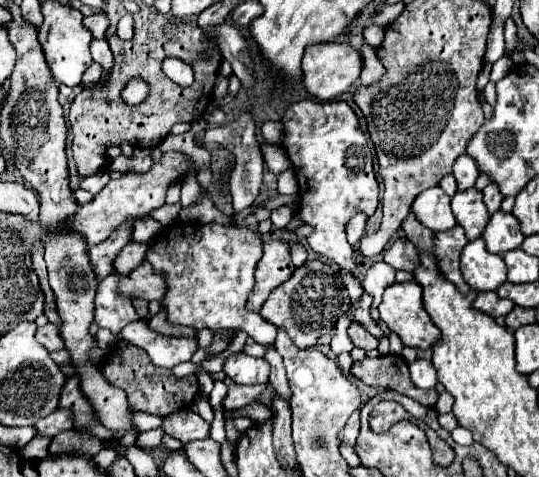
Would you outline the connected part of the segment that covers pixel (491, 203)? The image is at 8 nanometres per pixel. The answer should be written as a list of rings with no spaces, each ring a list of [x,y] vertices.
[[[487,184],[483,188],[483,202],[485,202],[489,214],[495,214],[499,210],[501,200],[503,200],[503,196],[501,196],[501,192],[497,192],[497,186],[495,184]]]

